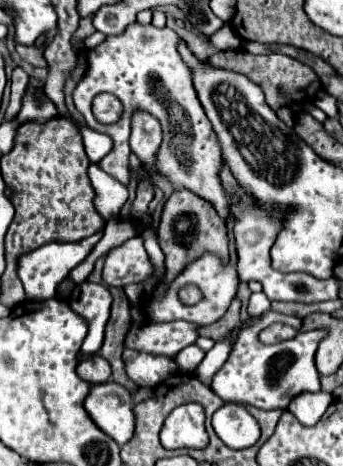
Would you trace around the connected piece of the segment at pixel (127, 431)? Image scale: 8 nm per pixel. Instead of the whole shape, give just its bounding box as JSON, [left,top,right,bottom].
[85,383,133,447]

